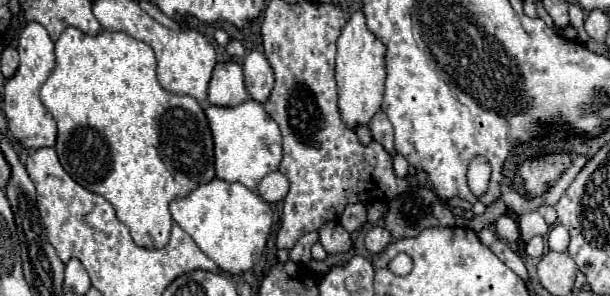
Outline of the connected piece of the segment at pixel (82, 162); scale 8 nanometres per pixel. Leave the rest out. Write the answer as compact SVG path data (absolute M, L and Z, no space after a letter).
M68 26L60 38L56 40L56 66L52 68L48 80L44 82L42 90L40 90L40 100L42 104L48 108L48 112L54 116L56 124L58 124L58 140L56 140L56 152L60 158L60 164L64 166L64 170L78 182L82 184L86 190L96 192L100 196L104 196L116 210L116 216L120 218L120 222L124 222L134 238L134 242L142 248L164 248L168 244L170 238L170 230L172 230L172 216L168 212L168 204L178 198L188 194L190 190L194 190L196 186L210 182L214 178L214 162L212 162L212 136L208 130L208 120L204 118L204 110L200 108L200 104L186 94L172 94L168 90L164 90L158 84L156 78L156 56L152 52L152 48L124 32L110 32L110 30L100 30L96 36L84 34L78 28Z

